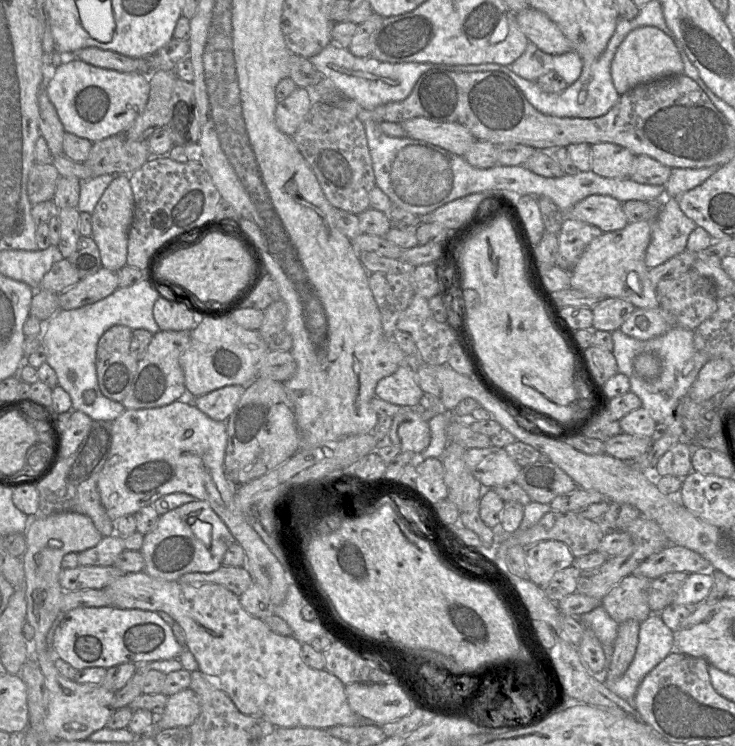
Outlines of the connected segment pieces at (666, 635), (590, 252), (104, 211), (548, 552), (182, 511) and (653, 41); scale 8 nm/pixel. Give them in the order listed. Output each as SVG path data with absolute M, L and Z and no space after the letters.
M658 613L640 623L638 646L626 672L616 681L606 681L609 690L632 702L644 677L674 650L674 632Z
M652 221L628 223L626 227L603 232L594 238L581 254L570 271L570 286L597 299L618 297L632 303L636 308L652 309L659 307L656 287L648 277L645 264L646 249L651 239Z
M119 174L109 184L92 212L92 238L100 252L102 267L118 272L127 261L128 232L134 217L134 196L129 176Z
M541 540L526 548L527 578L534 584L546 585L560 570L573 564L575 557L559 540Z
M206 501L189 502L161 515L156 527L144 535L140 549L145 561L144 571L152 577L164 580L178 580L190 572L210 573L222 565L224 554L234 542L228 527Z
M653 26L630 31L618 46L611 62L611 77L619 95L635 85L670 75L683 74L684 65L675 40Z

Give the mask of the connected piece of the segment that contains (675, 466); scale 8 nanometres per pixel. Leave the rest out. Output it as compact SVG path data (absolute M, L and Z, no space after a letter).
M687 441L678 442L659 459L652 475L654 477L672 475L684 478L693 470L692 450L692 446Z

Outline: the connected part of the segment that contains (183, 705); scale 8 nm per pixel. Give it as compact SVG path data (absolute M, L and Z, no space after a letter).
M187 688L168 697L164 711L156 717L155 727L157 730L189 727L199 714L199 698L192 689Z

